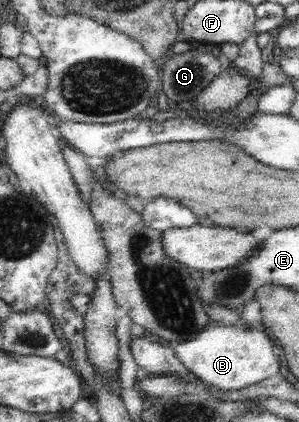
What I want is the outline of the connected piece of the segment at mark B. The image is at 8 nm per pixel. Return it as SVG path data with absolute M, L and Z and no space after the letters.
M209 320L196 336L178 342L174 350L192 374L218 390L228 391L244 389L279 375L280 361L274 355L275 345L269 333L248 329L236 331L234 325L228 327L224 323Z

